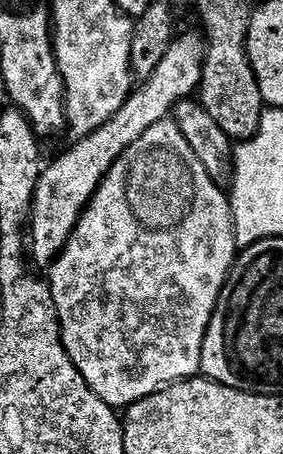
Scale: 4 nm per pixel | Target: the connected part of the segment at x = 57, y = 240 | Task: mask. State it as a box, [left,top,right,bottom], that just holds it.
[27,32,207,267]

